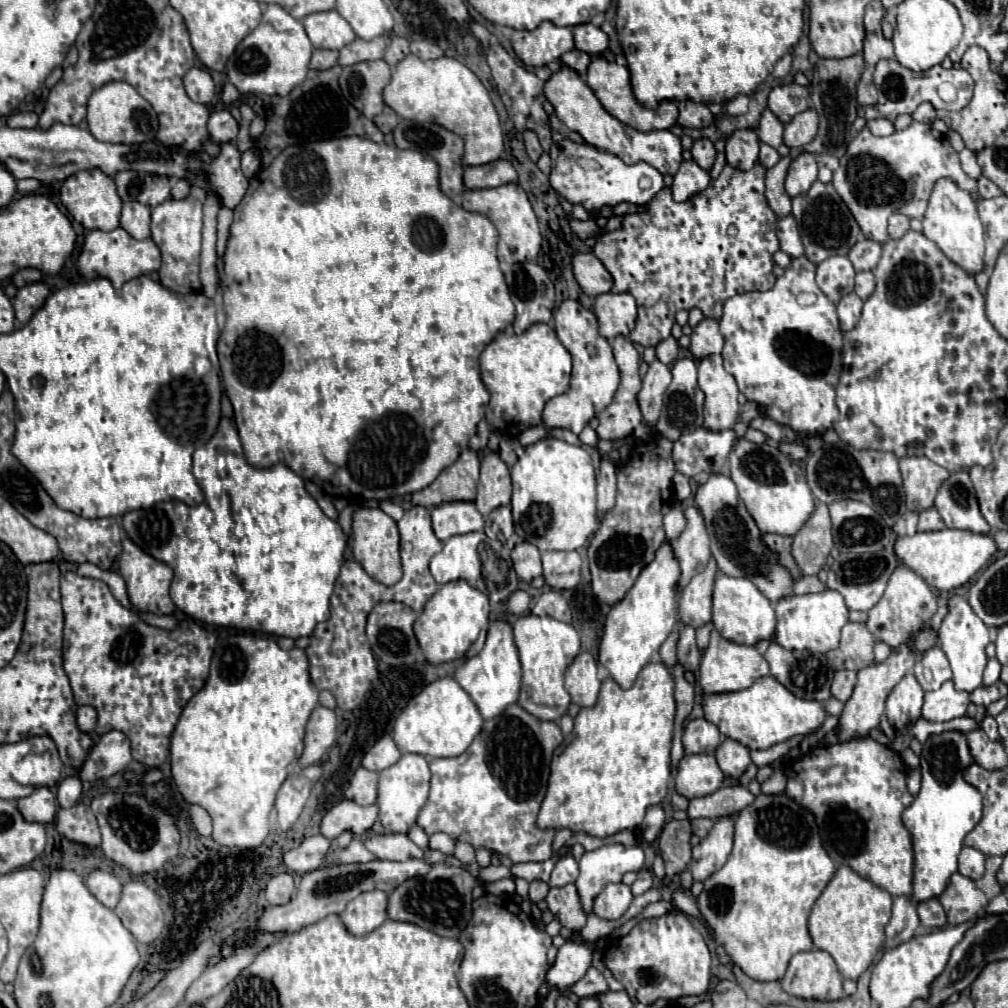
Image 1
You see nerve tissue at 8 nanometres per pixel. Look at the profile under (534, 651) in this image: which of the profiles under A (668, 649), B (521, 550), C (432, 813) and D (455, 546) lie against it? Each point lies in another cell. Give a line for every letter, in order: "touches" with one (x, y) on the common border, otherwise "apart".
A: apart
B: apart
C: touches (535, 716)
D: apart

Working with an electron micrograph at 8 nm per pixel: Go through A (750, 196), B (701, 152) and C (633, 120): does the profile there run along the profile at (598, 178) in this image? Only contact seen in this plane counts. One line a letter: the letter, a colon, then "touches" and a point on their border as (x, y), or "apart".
A: touches (654, 196)
B: apart
C: apart

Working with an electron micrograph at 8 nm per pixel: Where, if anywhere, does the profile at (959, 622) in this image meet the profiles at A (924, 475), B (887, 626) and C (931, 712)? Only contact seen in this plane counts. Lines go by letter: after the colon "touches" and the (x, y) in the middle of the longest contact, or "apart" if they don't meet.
A: apart
B: touches (938, 637)
C: touches (958, 688)

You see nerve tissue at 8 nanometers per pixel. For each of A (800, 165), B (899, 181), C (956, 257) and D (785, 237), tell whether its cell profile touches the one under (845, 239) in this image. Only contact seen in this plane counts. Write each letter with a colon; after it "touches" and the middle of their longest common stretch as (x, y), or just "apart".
A: touches (806, 190)
B: touches (845, 204)
C: apart
D: touches (799, 233)

